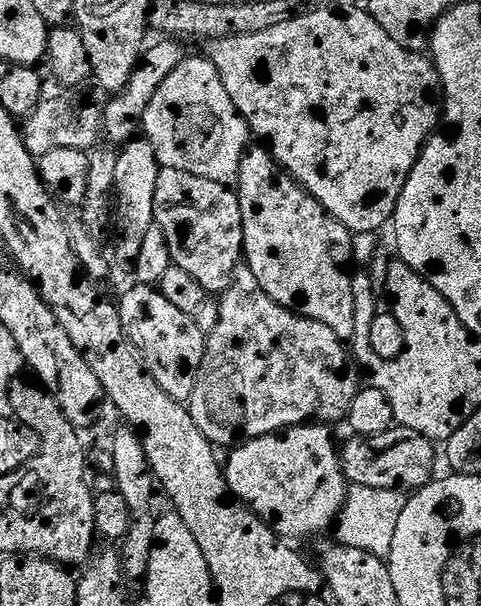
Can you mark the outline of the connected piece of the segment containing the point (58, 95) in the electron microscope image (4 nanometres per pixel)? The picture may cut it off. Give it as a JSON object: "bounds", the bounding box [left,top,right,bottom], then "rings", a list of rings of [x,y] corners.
{"bounds":[20,77,103,156],"rings":[[[52,77],[42,78],[39,101],[33,112],[24,116],[20,124],[23,141],[33,156],[42,155],[51,149],[85,151],[98,142],[97,134],[100,136],[103,131],[101,107],[88,103],[79,92],[72,87],[65,87]]]}

